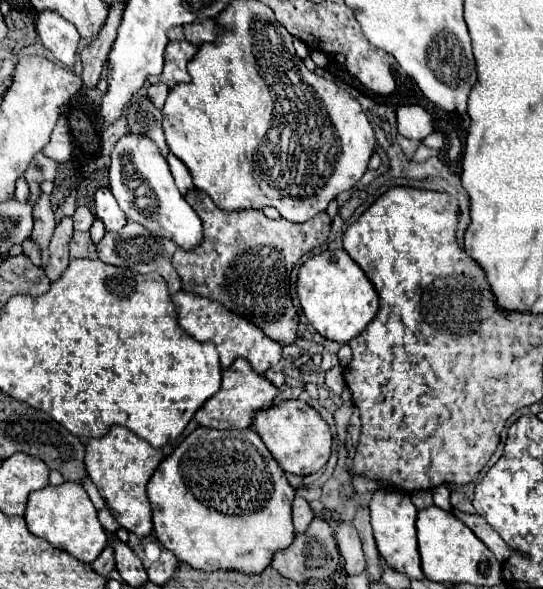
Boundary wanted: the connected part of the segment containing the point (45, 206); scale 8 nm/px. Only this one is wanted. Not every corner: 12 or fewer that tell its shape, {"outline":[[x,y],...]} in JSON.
{"outline":[[50,197],[34,205],[34,243],[46,249],[56,219]]}

